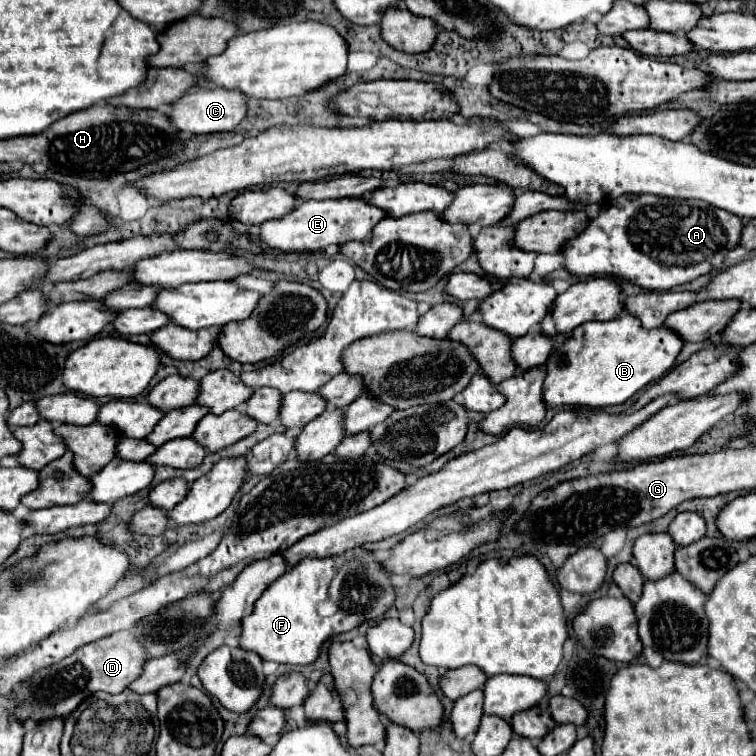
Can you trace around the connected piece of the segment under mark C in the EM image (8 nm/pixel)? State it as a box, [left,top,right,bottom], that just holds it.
[168,88,248,134]

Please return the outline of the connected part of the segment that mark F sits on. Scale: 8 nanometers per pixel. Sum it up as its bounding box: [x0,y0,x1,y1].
[240,548,396,664]

